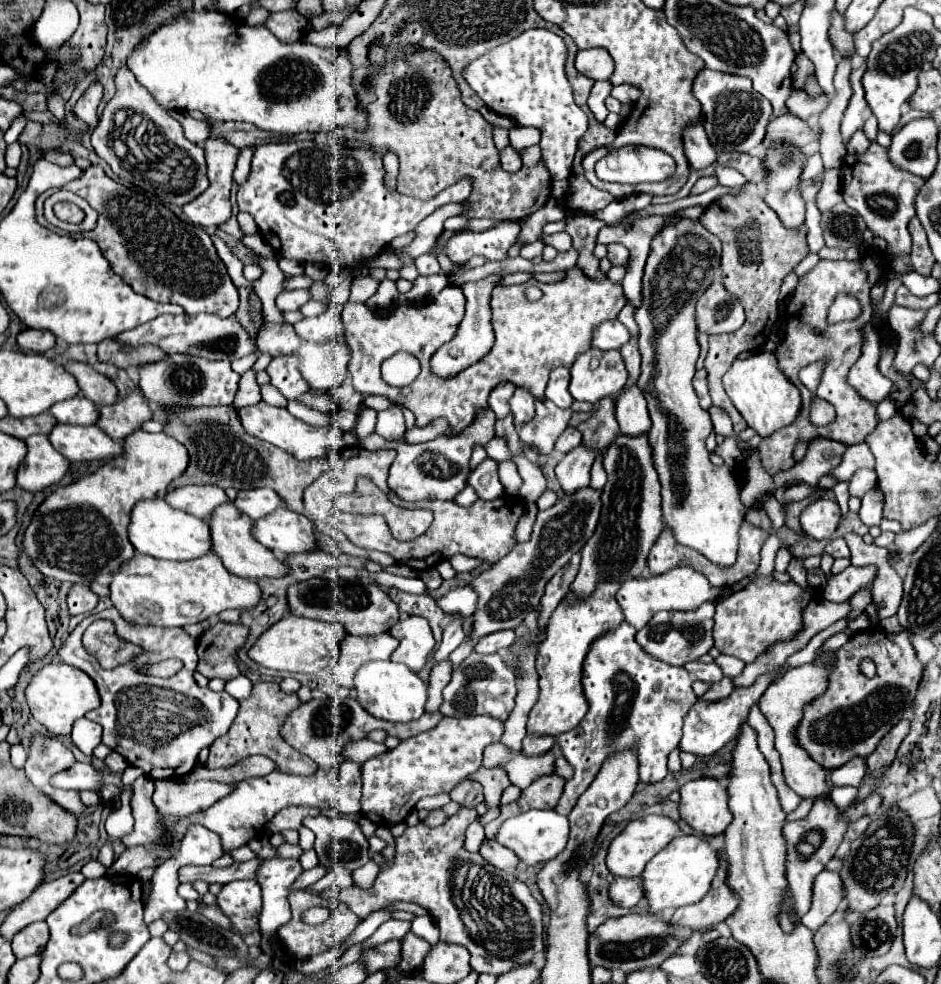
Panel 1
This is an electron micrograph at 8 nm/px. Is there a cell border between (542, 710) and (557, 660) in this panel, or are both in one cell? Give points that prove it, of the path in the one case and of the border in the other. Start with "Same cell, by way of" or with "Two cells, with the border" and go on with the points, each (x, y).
Same cell, by way of (551, 705)

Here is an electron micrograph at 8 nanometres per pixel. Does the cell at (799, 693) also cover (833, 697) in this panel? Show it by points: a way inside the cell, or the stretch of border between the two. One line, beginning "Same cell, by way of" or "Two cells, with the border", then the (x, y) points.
Two cells, with the border (797, 733), (799, 723), (804, 717), (805, 707), (810, 705), (816, 698), (819, 698), (828, 689), (831, 669), (835, 667), (837, 658)

